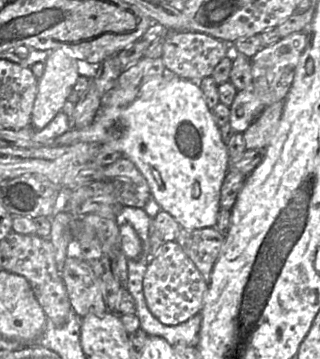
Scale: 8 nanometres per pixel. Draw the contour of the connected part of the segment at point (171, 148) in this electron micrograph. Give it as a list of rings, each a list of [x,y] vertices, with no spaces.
[[[166,67],[163,77],[163,81],[144,84],[138,98],[127,107],[103,106],[101,102],[90,125],[82,129],[70,129],[51,141],[51,144],[45,145],[63,146],[78,142],[108,145],[137,166],[148,182],[151,196],[182,228],[195,230],[214,227],[221,208],[221,186],[229,170],[228,147],[222,141],[220,128],[214,121],[200,86],[178,77]]]

